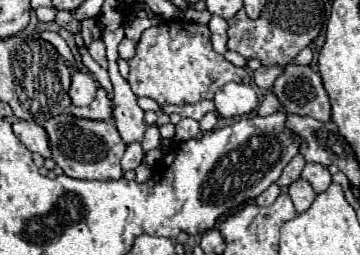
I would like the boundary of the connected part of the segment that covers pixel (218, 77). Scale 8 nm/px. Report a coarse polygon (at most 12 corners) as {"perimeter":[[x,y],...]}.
{"perimeter":[[188,20],[142,32],[128,60],[136,96],[158,104],[212,100],[250,84]]}

